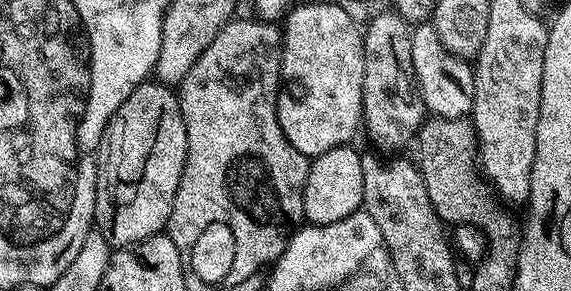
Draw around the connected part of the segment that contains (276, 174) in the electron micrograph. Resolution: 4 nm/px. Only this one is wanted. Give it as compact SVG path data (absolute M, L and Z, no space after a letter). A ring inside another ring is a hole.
M253 19L229 20L220 34L212 38L212 46L196 58L196 66L192 66L181 84L177 85L188 146L184 174L176 194L180 194L182 200L190 194L188 188L192 188L194 196L202 198L204 194L210 198L224 190L224 194L236 196L244 206L248 206L248 200L278 200L282 214L290 216L284 232L284 238L290 238L304 220L304 182L308 182L311 157L300 154L300 150L284 138L284 130L280 130L278 86L282 78L282 28L274 22Z

